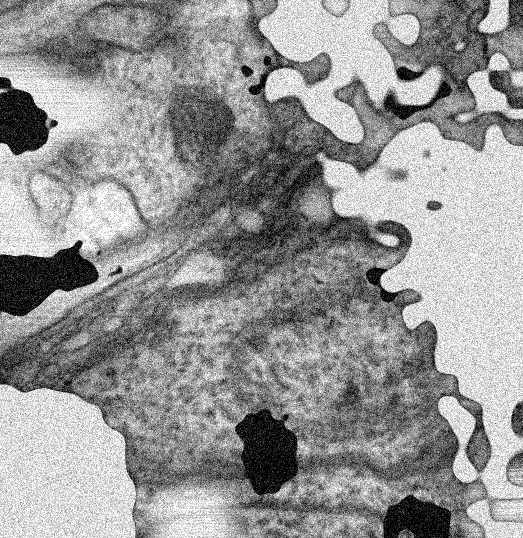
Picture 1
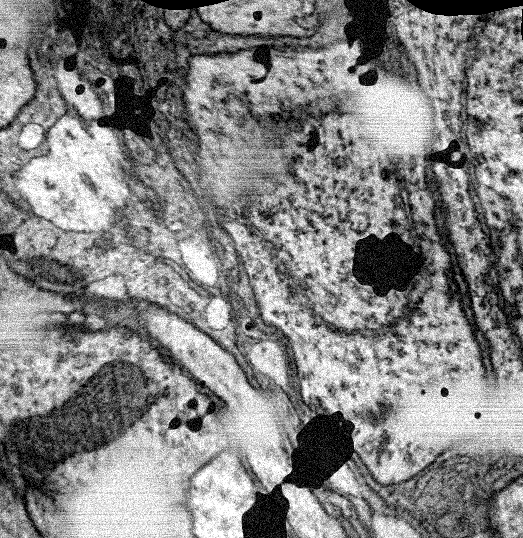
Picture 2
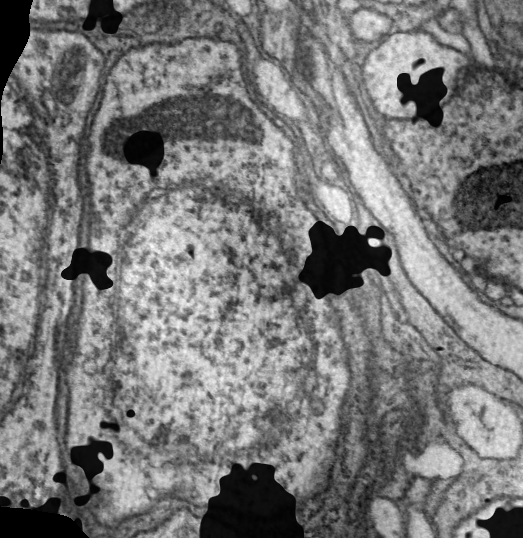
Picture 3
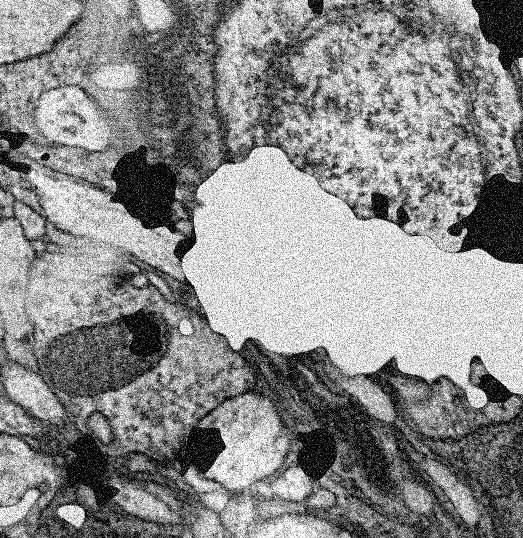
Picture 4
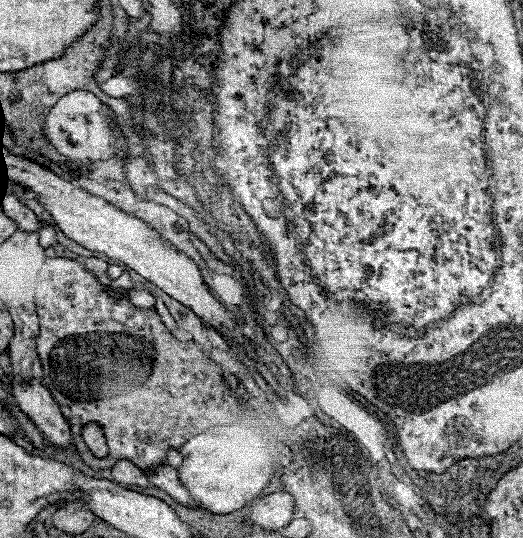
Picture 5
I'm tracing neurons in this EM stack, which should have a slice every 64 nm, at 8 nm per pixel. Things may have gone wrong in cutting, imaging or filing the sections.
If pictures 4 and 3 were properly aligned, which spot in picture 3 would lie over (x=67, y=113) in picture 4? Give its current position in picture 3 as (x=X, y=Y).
(x=498, y=435)

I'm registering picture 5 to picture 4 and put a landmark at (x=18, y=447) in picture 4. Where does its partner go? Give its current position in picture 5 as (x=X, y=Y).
(x=12, y=453)

